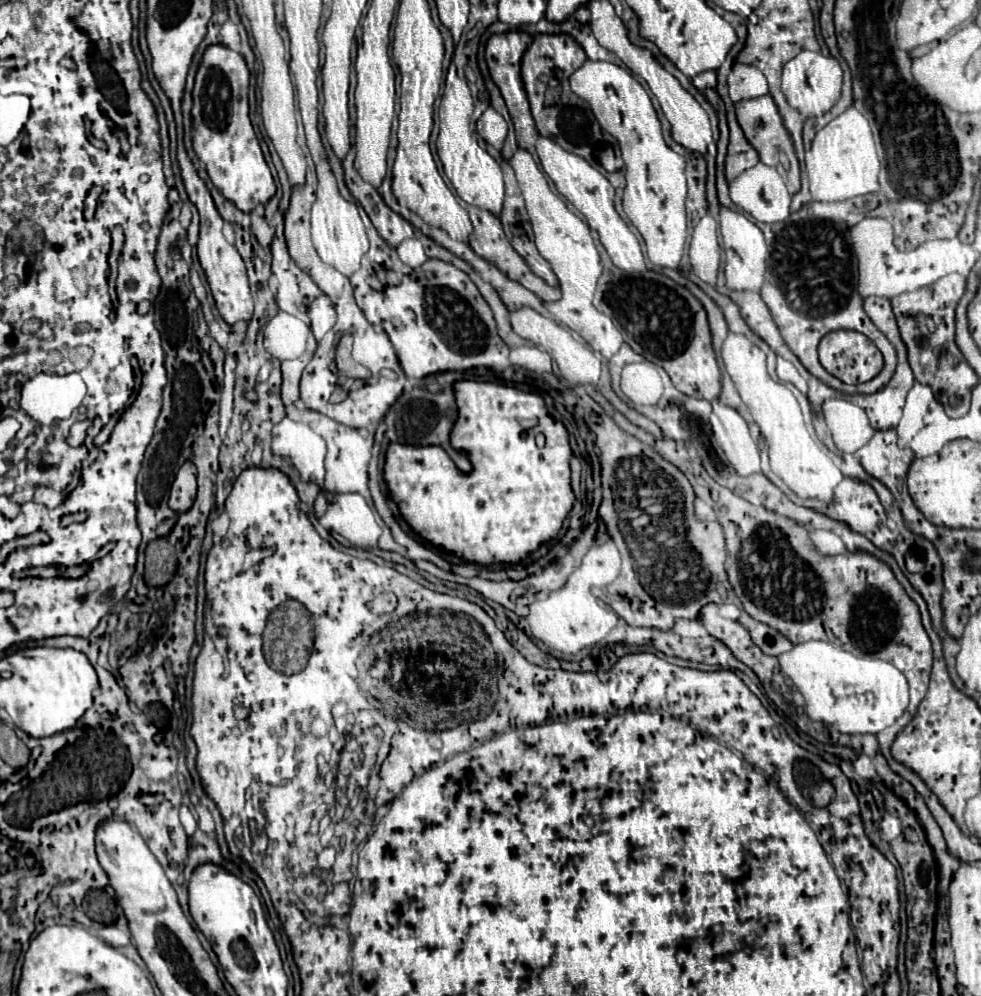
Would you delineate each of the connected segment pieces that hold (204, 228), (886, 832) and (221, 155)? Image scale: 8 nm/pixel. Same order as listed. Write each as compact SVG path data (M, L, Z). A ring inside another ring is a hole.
M181 172L183 182L187 188L187 194L191 202L197 206L199 216L201 216L201 234L199 234L199 244L197 244L197 254L199 254L199 264L207 276L211 294L215 298L217 310L223 316L227 324L235 324L237 320L251 320L253 316L253 296L249 292L249 282L247 282L247 270L245 264L237 252L235 246L231 246L225 236L223 236L223 218L219 216L211 194L207 186L203 184L201 178L195 178L197 172ZM193 176L193 178L191 178Z
M885 814L883 816L883 822L881 822L881 836L885 842L891 842L895 840L899 834L903 832L903 824L899 818L891 816L891 814Z
M213 44L205 50L197 70L191 110L193 148L199 160L207 166L209 178L217 190L243 212L251 212L257 204L265 204L275 194L271 170L251 126L247 104L249 82L245 58L223 44Z

